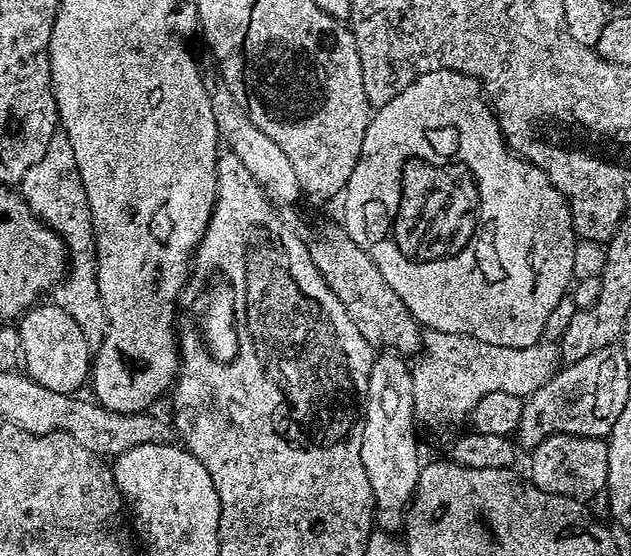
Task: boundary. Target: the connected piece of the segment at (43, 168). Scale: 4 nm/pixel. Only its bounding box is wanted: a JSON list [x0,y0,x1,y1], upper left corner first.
[21,132,107,348]

